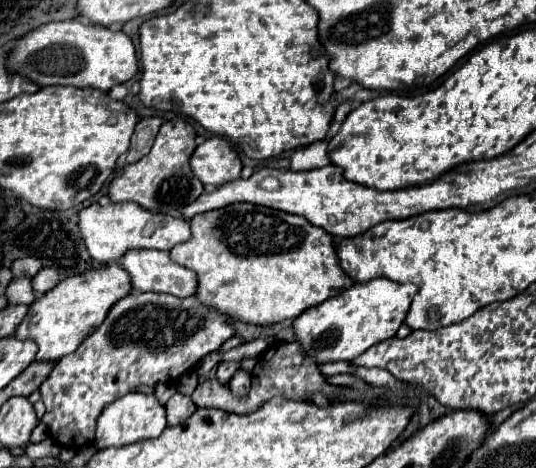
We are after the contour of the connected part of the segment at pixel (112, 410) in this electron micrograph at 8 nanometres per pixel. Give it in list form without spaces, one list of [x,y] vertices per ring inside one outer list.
[[[129,393],[115,403],[107,405],[107,409],[101,413],[97,423],[97,439],[95,445],[99,449],[105,447],[123,447],[141,439],[153,439],[163,433],[167,427],[165,421],[165,407],[155,399],[155,395],[143,395],[143,393]]]

